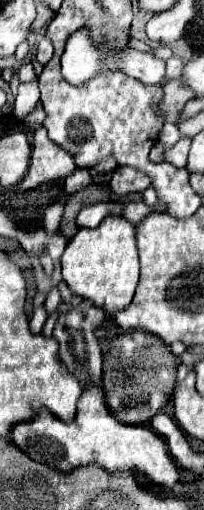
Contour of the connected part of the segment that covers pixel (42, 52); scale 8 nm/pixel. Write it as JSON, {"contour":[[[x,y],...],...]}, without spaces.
{"contour":[[[41,37],[41,41],[39,41],[39,47],[37,47],[37,61],[41,63],[41,65],[47,65],[49,63],[49,59],[53,57],[53,45],[49,45],[51,41],[47,39],[47,37]]]}

